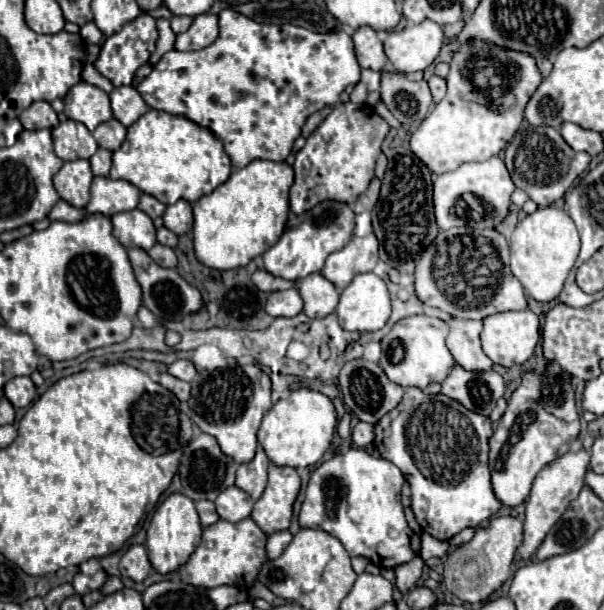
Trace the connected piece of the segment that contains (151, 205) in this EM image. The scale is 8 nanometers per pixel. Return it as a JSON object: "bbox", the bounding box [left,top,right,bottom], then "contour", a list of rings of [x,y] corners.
{"bbox":[138,194,164,218],"contour":[[[142,194],[140,196],[140,202],[138,202],[138,208],[142,210],[142,212],[146,212],[150,218],[158,218],[158,216],[162,216],[164,214],[164,204],[162,202],[158,202],[154,196],[148,196],[148,194]]]}

